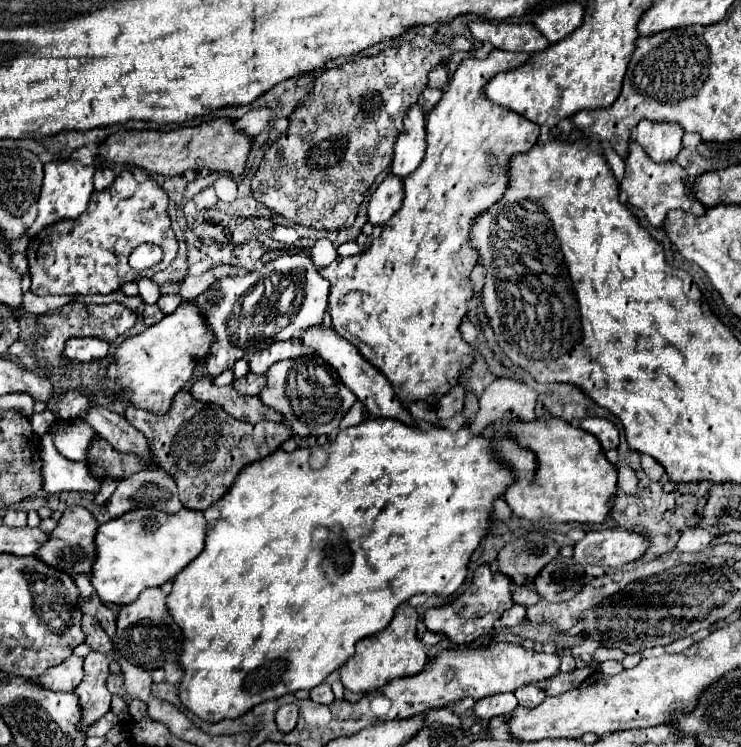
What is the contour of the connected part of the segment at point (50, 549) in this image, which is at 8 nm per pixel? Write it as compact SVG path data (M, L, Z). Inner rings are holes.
M70 506L70 508L66 508L62 518L58 520L58 526L48 534L48 540L38 548L38 552L34 556L38 560L42 560L44 564L52 566L54 570L70 574L72 578L76 574L88 574L88 568L92 568L92 560L96 556L96 546L92 544L96 528L98 528L98 522L86 508Z

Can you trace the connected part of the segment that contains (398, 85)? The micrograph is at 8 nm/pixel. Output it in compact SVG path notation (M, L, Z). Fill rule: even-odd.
M416 34L398 46L388 46L378 56L356 58L344 66L326 70L314 80L312 92L306 100L290 114L288 128L278 136L278 140L266 150L258 172L252 178L252 196L256 202L268 206L276 214L300 224L300 222L320 222L302 224L316 230L342 230L350 228L356 220L358 206L366 198L366 192L374 184L376 176L386 170L394 156L394 142L402 132L402 118L408 108L418 100L428 82L428 72L448 62L452 50L470 50L472 42L466 38L456 38L450 44L434 44L430 38Z

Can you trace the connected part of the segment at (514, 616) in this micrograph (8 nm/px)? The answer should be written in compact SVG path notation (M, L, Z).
M512 606L510 610L506 610L506 612L502 614L502 624L506 624L506 626L516 626L516 624L520 624L524 618L526 618L526 608Z

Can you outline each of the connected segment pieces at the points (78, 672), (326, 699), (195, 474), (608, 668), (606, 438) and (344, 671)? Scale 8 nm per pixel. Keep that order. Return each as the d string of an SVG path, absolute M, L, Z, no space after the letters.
M70 656L62 664L44 672L44 676L38 678L38 684L44 684L46 688L52 688L52 690L64 690L64 692L74 690L84 678L82 664L84 664L84 658Z
M328 682L316 686L310 690L310 700L318 702L318 704L330 704L334 700L334 694L332 694L332 688Z
M188 390L174 396L172 408L164 416L152 416L140 408L128 406L126 420L152 440L156 466L176 478L180 502L190 510L206 510L222 498L240 470L256 460L266 458L292 436L292 430L276 422L248 424L228 416L222 408L198 402Z
M614 660L605 661L598 665L598 671L604 674L604 676L612 676L618 674L623 669L624 668L622 664Z
M584 418L580 422L580 428L584 428L590 434L594 434L604 450L618 448L618 428L610 420L604 420L604 418Z
M404 602L400 604L400 608L396 608L394 618L388 624L388 628L384 628L384 632L360 640L356 644L356 652L338 670L344 688L352 692L372 692L382 688L394 678L422 672L428 662L428 656L424 652L426 646L416 638L416 622L418 622L416 610L408 602Z

